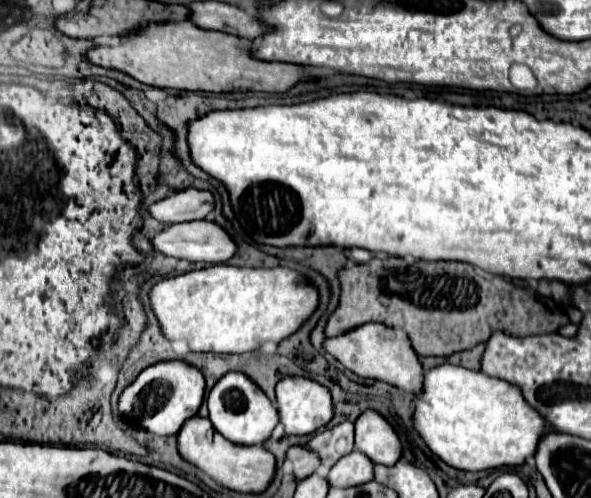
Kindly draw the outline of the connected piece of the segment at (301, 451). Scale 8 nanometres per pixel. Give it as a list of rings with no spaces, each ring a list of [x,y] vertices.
[[[292,446],[288,450],[288,458],[292,460],[294,464],[294,474],[298,480],[304,480],[308,478],[310,474],[316,472],[316,468],[320,466],[320,458],[314,454],[314,452],[308,452],[306,448],[302,446]]]

